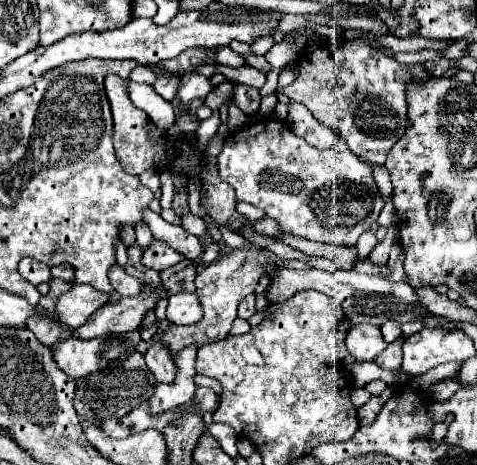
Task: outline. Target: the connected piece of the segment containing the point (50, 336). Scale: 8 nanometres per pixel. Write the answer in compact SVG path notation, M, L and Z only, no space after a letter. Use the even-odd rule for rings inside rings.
M32 318L32 322L28 322L26 328L32 330L34 336L46 346L52 346L58 340L60 332L62 332L60 322L44 322L42 318Z

